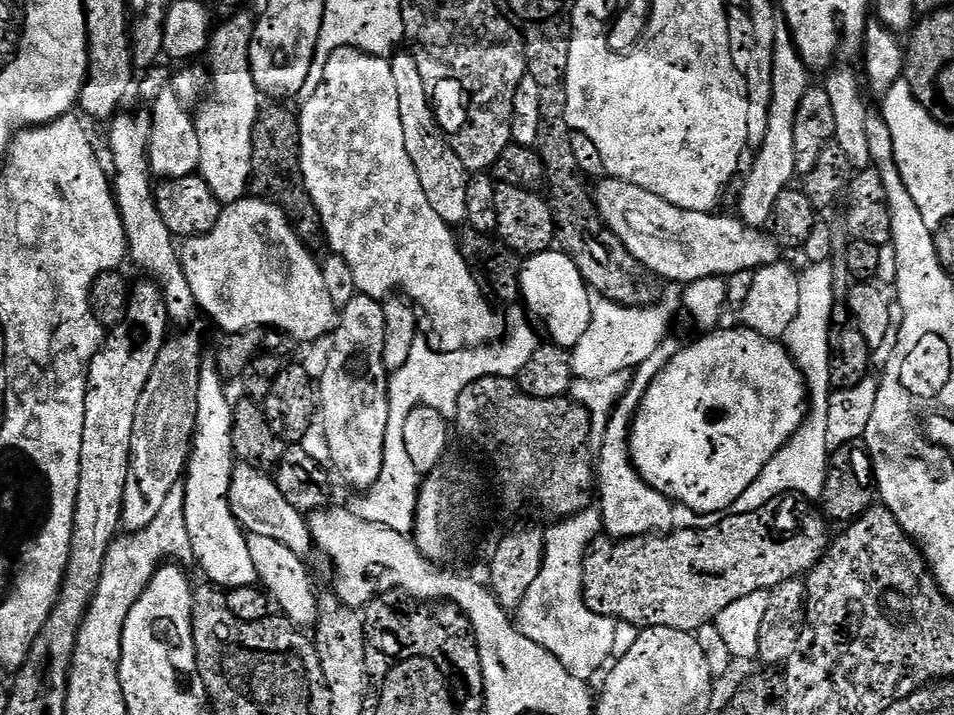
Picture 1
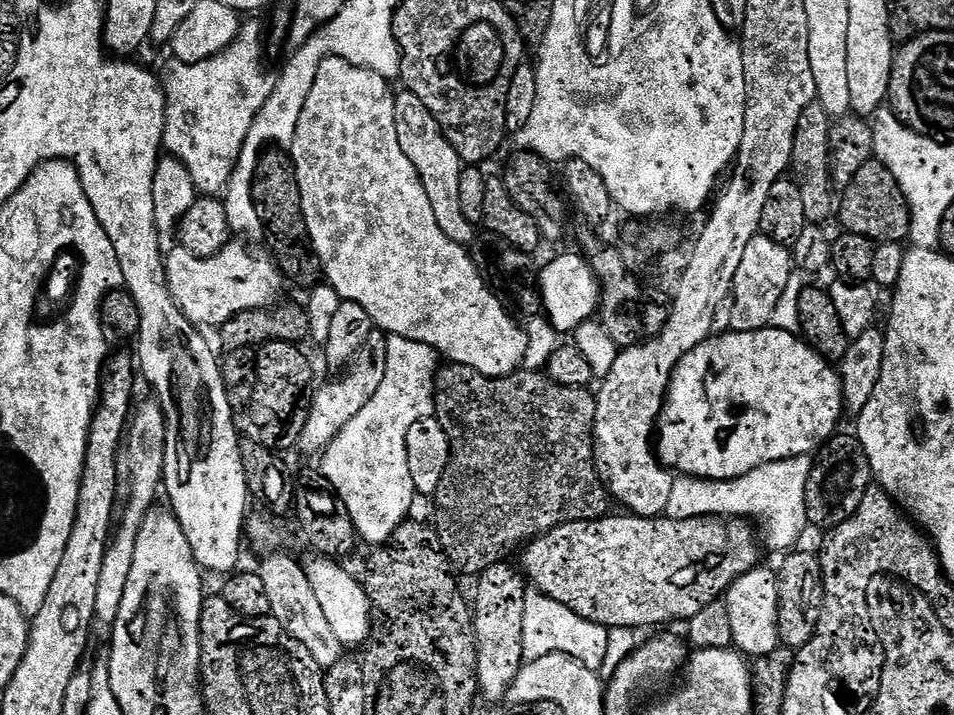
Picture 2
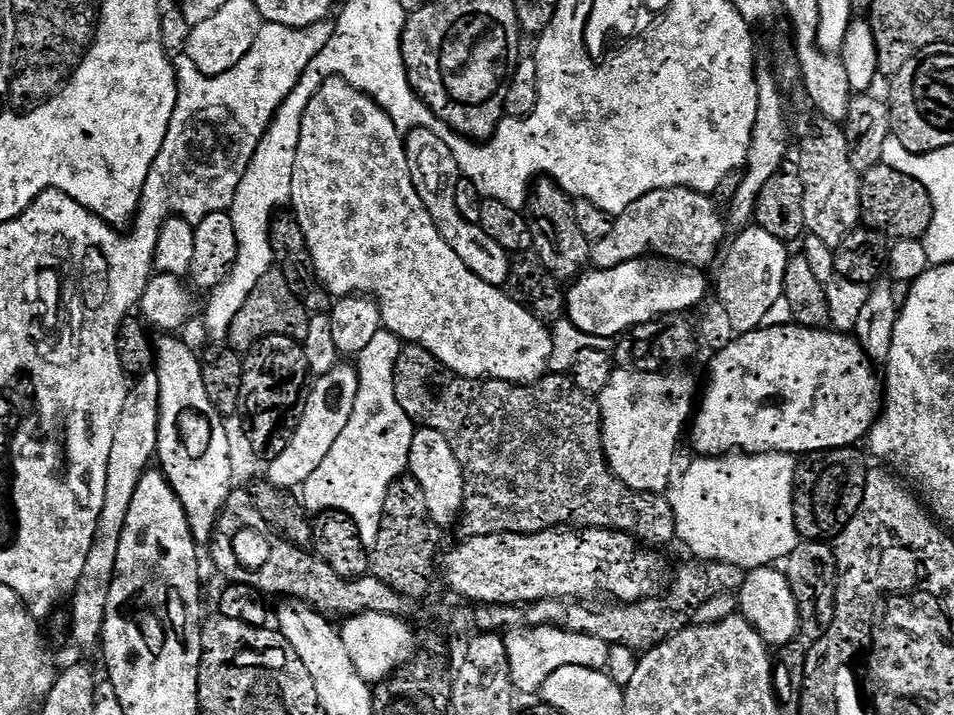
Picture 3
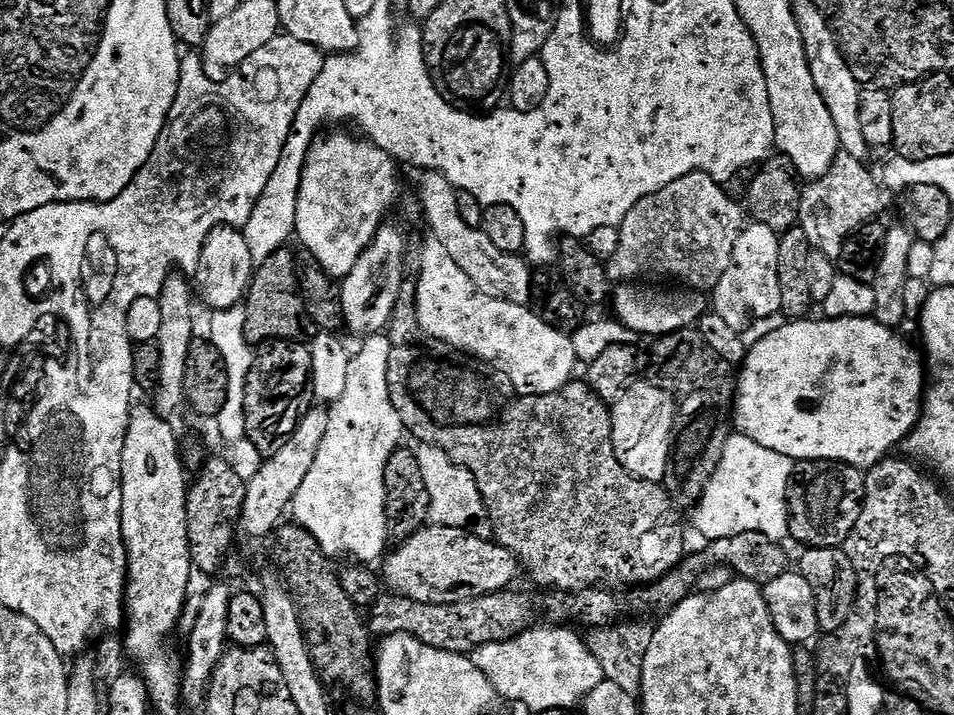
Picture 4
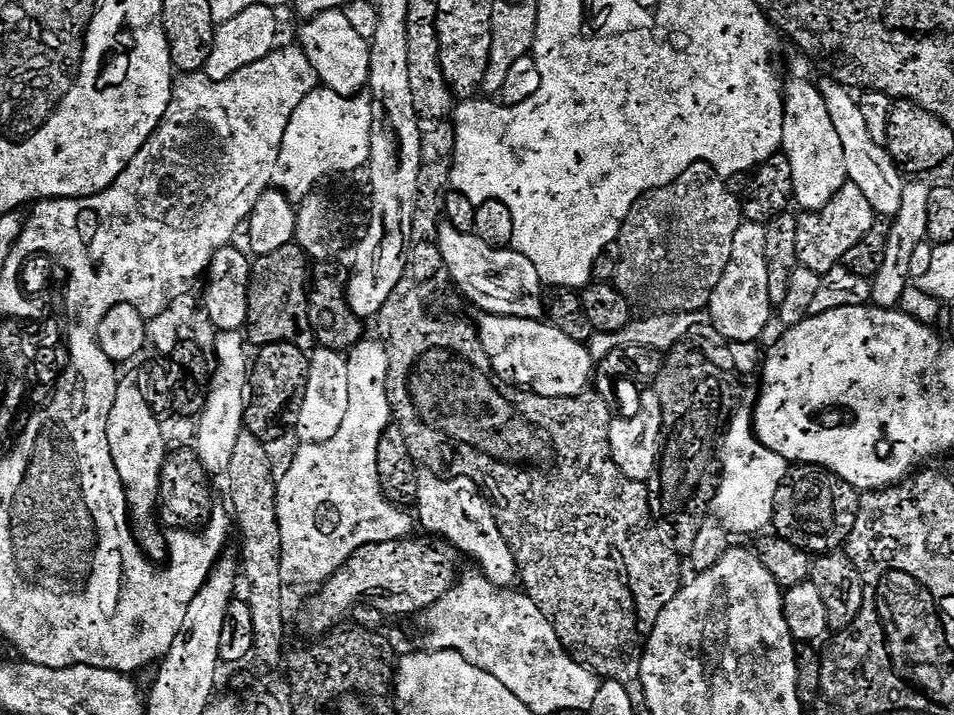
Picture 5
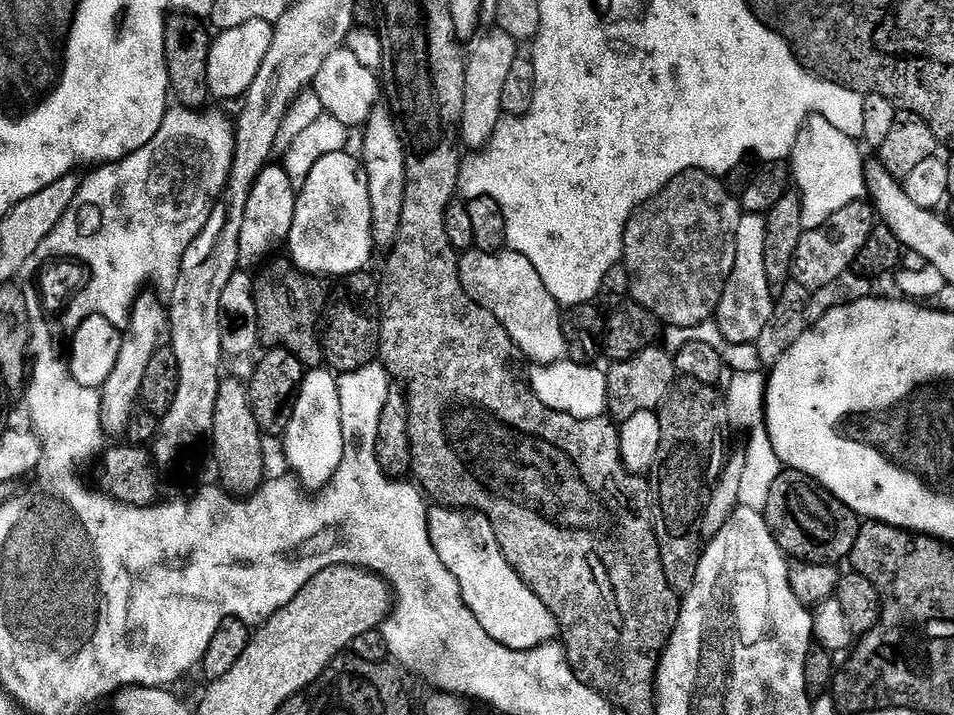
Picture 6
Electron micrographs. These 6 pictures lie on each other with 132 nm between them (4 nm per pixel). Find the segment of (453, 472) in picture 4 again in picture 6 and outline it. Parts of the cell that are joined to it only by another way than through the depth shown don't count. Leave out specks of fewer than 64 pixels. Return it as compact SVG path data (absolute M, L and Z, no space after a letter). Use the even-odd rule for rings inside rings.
M432 506L428 510L428 529L434 550L438 550L438 558L442 558L450 574L454 574L464 604L472 611L476 621L490 634L492 640L514 649L536 648L539 644L555 641L558 636L556 619L538 598L538 594L534 594L532 587L512 569L510 562L502 554L492 523L488 521L487 516L475 510L459 512L458 509L452 508L456 506L436 507L440 508Z

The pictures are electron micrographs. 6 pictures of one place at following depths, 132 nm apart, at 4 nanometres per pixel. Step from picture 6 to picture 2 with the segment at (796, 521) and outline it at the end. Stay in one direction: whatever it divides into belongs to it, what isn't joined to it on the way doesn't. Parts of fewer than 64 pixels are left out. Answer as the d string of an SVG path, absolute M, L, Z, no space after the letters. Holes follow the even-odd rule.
M837 434L820 449L815 457L812 473L806 486L806 514L813 529L831 530L842 526L862 506L866 490L873 487L872 467L866 458L866 450L855 435Z

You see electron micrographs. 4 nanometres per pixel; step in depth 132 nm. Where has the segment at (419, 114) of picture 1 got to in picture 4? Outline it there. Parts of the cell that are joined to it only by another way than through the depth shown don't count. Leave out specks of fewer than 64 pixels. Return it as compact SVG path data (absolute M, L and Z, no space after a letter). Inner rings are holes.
M428 170L421 176L424 177L420 180L420 208L432 231L431 239L440 244L442 250L454 258L454 262L458 262L466 278L470 278L470 282L474 282L482 294L511 304L527 305L532 299L533 278L527 259L498 250L498 246L494 246L494 242L490 242L490 238L486 238L486 234L479 228L471 228L462 222L462 214L458 214L457 189L452 187L442 173Z

